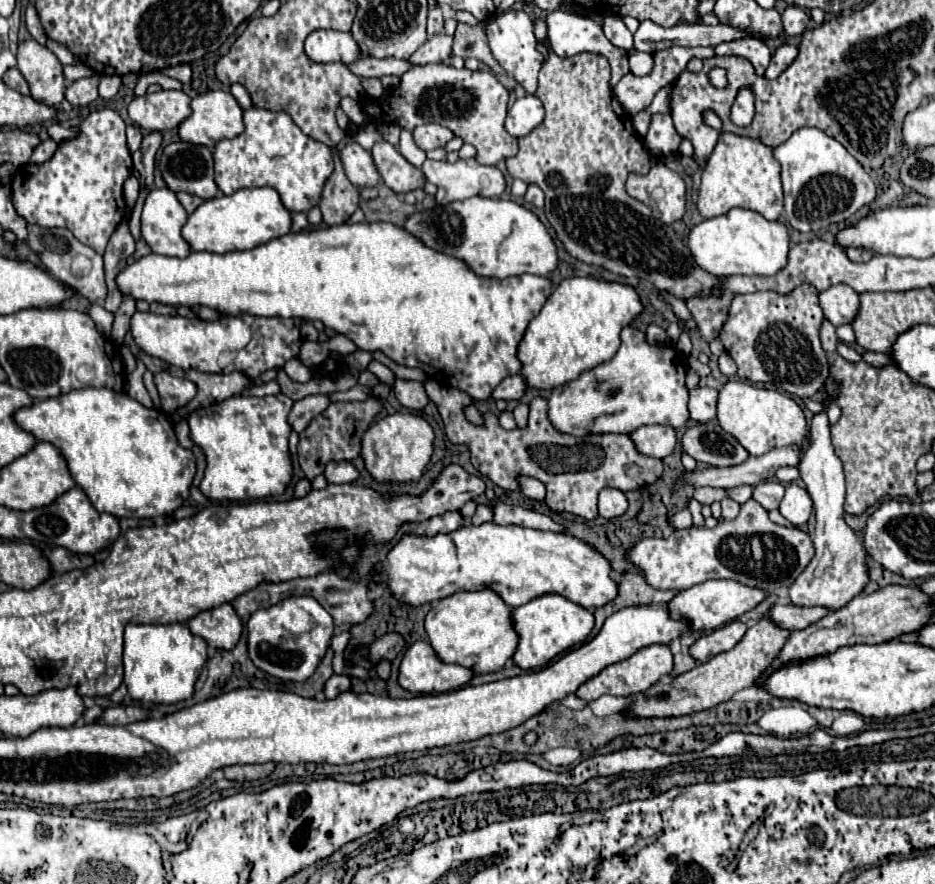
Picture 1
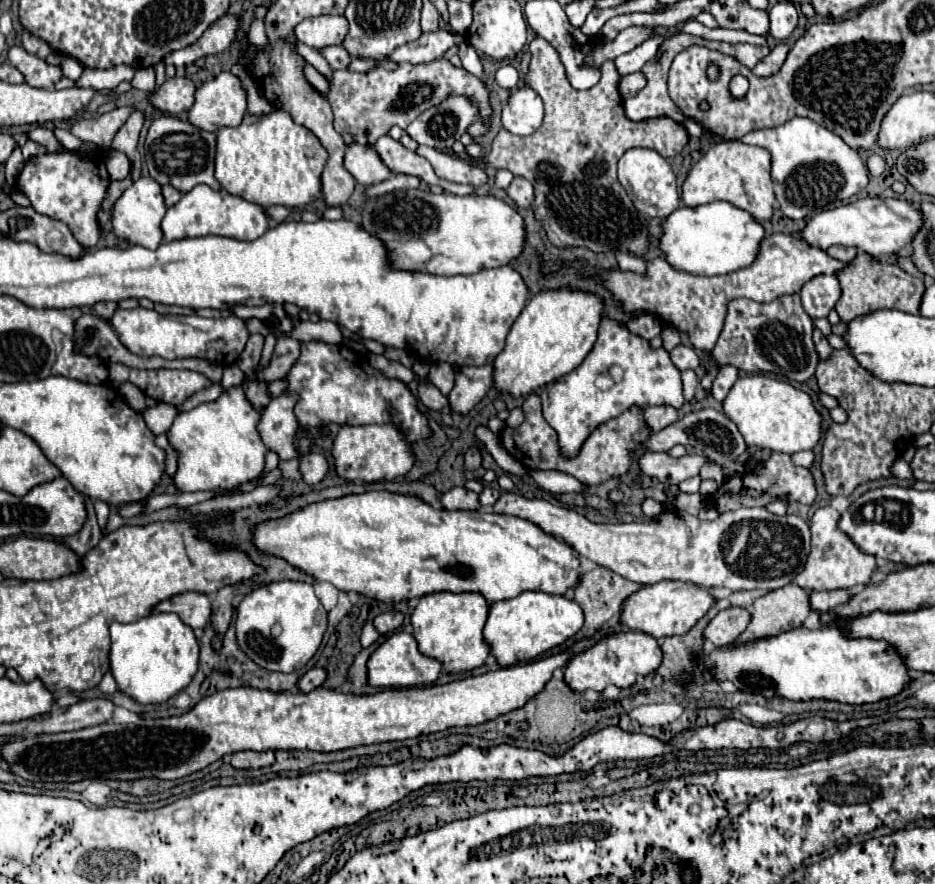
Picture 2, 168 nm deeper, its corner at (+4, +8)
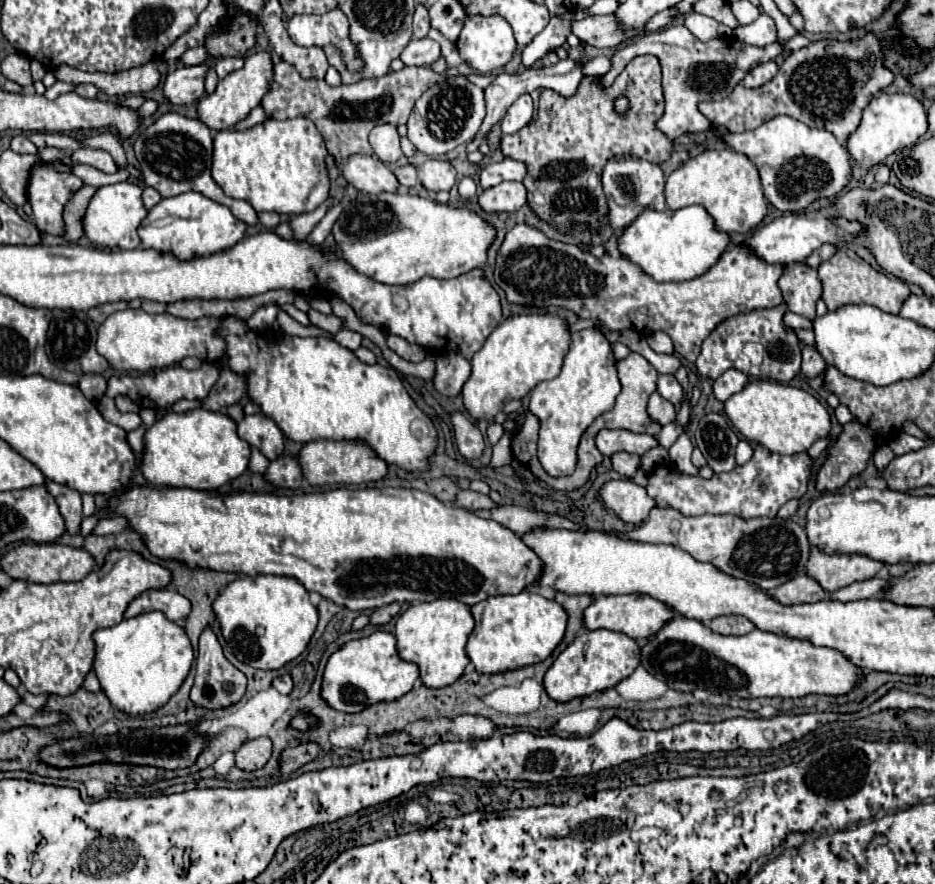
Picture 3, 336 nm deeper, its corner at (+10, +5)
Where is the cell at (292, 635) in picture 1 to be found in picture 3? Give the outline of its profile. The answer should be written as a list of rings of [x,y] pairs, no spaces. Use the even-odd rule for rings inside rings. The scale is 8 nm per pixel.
[[[258,574],[236,578],[218,594],[212,610],[234,656],[240,662],[262,670],[282,668],[286,662],[302,654],[318,622],[318,610],[312,606],[308,590],[290,576]],[[258,624],[266,630],[262,636],[256,636],[254,632]]]

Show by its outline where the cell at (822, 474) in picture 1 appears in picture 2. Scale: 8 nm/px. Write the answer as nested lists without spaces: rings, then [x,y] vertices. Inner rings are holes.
[[[820,507],[810,519],[810,529],[812,529],[812,551],[808,555],[808,561],[802,569],[800,575],[796,575],[794,583],[798,587],[804,587],[806,591],[834,591],[834,589],[852,589],[852,587],[862,587],[870,583],[872,571],[876,567],[876,561],[872,555],[862,553],[844,531],[838,527],[840,523],[840,513],[832,507]]]

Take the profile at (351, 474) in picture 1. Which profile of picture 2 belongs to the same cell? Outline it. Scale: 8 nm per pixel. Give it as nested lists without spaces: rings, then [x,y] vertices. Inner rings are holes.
[[[310,453],[306,457],[300,457],[300,471],[302,471],[302,479],[310,485],[320,483],[326,473],[328,473],[330,465],[328,459],[322,453]]]

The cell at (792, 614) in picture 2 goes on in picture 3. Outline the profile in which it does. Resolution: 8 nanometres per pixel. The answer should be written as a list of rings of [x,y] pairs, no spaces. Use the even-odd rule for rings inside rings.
[[[808,574],[796,576],[790,582],[770,590],[770,596],[776,598],[780,604],[804,604],[804,602],[820,602],[826,598],[826,590]]]

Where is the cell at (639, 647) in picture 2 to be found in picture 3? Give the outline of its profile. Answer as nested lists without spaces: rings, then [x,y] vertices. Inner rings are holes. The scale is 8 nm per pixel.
[[[592,630],[588,634],[580,634],[556,656],[556,660],[544,674],[542,684],[552,700],[570,702],[572,698],[584,698],[616,686],[620,680],[628,678],[638,664],[640,646],[632,638],[626,638],[626,634],[618,634],[612,630]]]

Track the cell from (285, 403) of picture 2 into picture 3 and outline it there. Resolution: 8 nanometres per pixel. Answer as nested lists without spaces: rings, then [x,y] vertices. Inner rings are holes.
[[[264,414],[244,416],[238,422],[238,436],[250,446],[256,446],[268,460],[274,460],[284,450],[284,436],[280,428]]]

